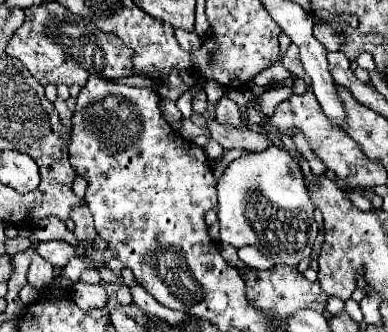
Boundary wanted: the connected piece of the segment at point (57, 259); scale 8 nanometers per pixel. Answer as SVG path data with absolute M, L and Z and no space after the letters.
M53 240L53 242L39 242L35 248L37 248L37 254L41 258L49 260L53 266L65 266L67 260L73 258L73 254L75 254L73 246L69 246L67 242L57 242L57 240Z

